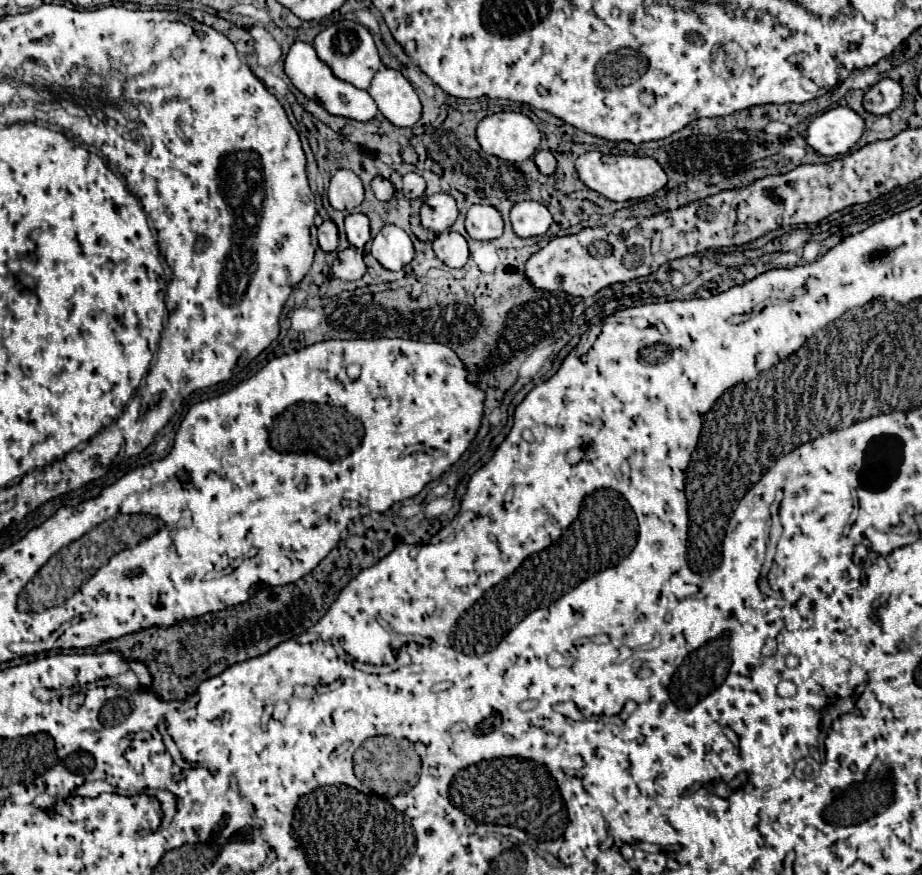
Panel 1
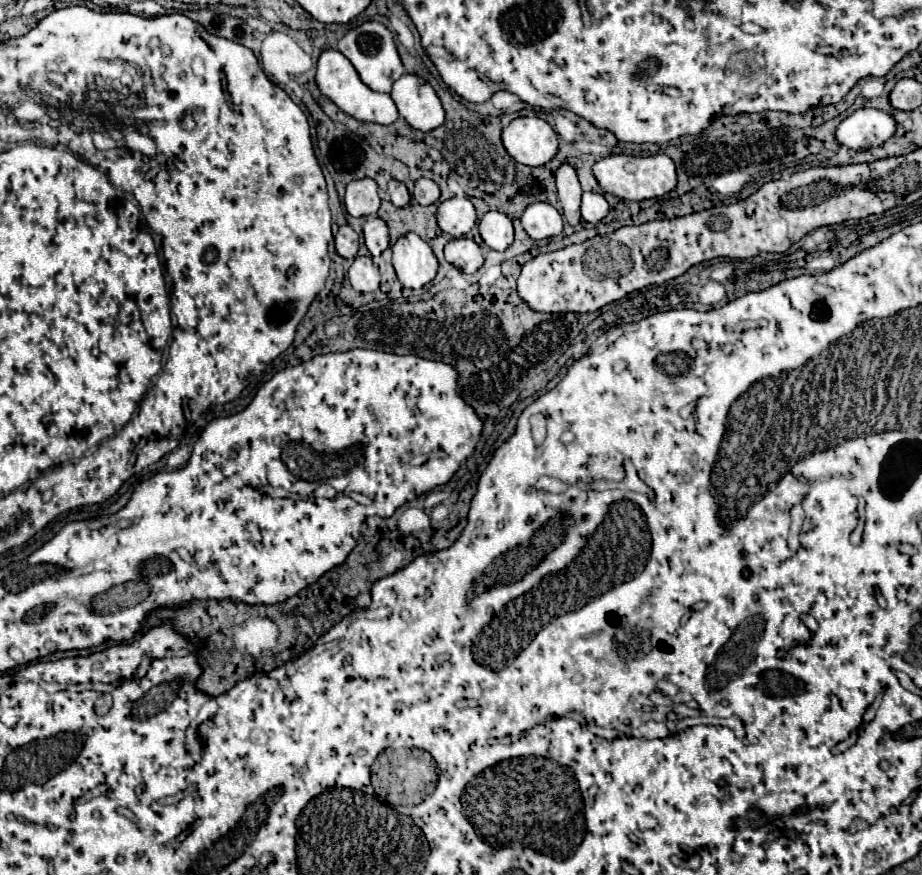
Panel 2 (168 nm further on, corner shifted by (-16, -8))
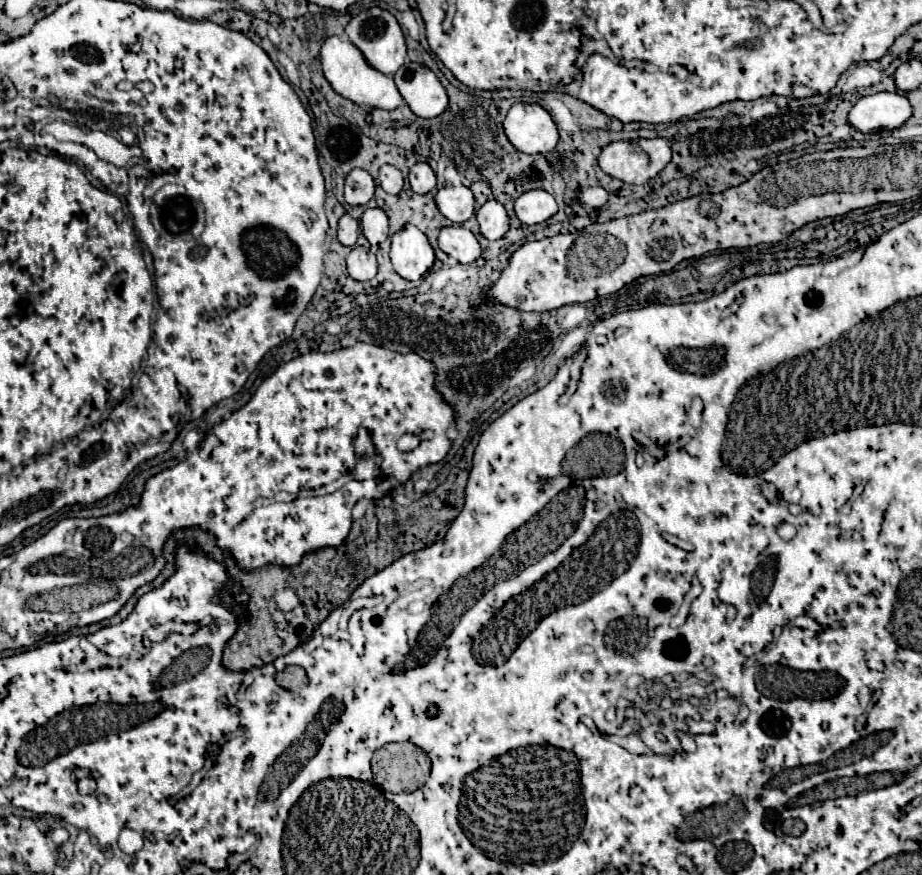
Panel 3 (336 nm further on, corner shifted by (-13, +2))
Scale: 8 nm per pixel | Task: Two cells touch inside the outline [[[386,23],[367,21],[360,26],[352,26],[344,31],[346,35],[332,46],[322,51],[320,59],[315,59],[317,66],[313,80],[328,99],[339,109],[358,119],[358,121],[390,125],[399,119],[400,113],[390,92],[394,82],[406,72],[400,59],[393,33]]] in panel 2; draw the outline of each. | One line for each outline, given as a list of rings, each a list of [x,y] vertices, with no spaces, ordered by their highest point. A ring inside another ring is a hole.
[[[367,21],[360,26],[352,26],[344,31],[346,35],[335,43],[342,55],[345,55],[354,69],[358,71],[360,79],[372,89],[379,93],[391,92],[394,82],[406,72],[406,68],[400,59],[399,50],[396,46],[393,33],[388,30],[386,23],[379,21]]]
[[[332,46],[332,49],[326,49],[322,51],[320,59],[315,59],[315,65],[317,66],[315,79],[313,80],[321,91],[328,99],[338,106],[339,109],[358,119],[358,121],[378,123],[380,125],[390,125],[394,123],[396,119],[399,119],[400,113],[389,93],[379,93],[372,91],[368,85],[366,85],[358,71],[354,69],[354,65],[350,63],[350,60],[342,55],[337,50],[336,46]]]

